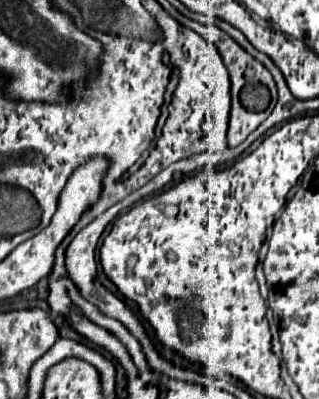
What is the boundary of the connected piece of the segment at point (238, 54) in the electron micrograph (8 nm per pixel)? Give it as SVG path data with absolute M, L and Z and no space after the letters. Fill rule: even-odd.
M223 33L223 37L219 37L215 45L219 45L219 53L231 77L231 117L229 117L227 143L229 147L237 147L249 137L251 131L255 131L271 115L273 105L277 101L277 87L271 73L253 55L249 55L241 45L235 45L235 41L227 37L227 33Z

